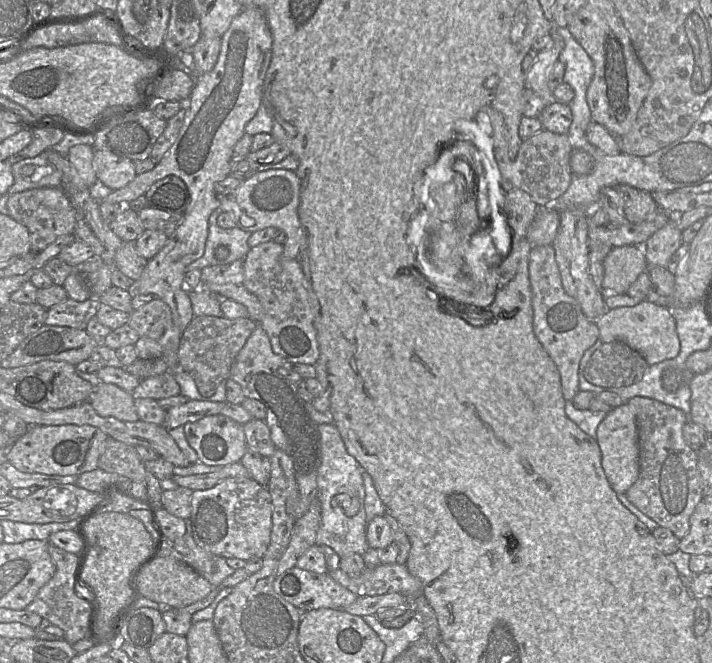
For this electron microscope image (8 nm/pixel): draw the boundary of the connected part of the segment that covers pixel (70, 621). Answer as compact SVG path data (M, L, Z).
M52 544L49 545L48 549L55 565L55 573L25 609L38 614L52 625L62 629L64 640L73 645L90 634L89 626L92 620L93 607L76 594L74 582L76 556Z

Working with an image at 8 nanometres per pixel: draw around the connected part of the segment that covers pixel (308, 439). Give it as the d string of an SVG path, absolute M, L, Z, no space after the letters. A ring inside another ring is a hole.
M257 325L237 354L229 378L241 386L246 398L257 399L264 404L265 422L270 429L273 444L292 459L300 498L312 498L317 491L317 470L321 462L318 424L311 418L306 402L299 395L297 383L279 372L279 367L282 367L284 362L285 360L272 350L266 332Z

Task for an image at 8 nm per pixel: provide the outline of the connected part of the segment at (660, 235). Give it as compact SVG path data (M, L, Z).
M670 220L644 244L647 265L667 268L671 257L682 244L678 224Z

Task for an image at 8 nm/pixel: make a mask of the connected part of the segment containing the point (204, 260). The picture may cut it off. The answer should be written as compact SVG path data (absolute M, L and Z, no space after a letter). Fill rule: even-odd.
M216 209L209 218L208 238L205 245L205 251L201 258L188 265L189 270L202 270L208 266L230 264L236 260L243 260L248 251L248 239L251 232L245 231L238 226L224 229L218 226L217 220L222 211ZM219 246L226 246L229 250L227 258L219 260L215 256L216 249Z

